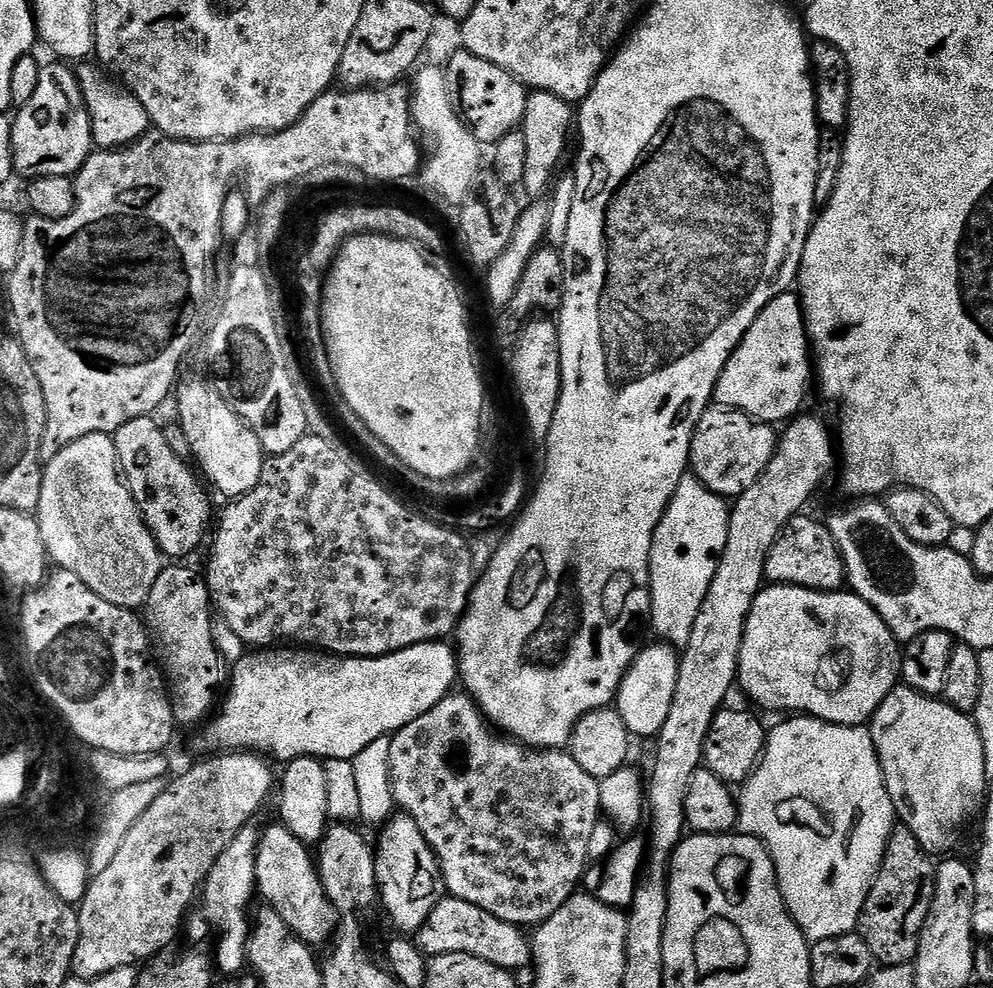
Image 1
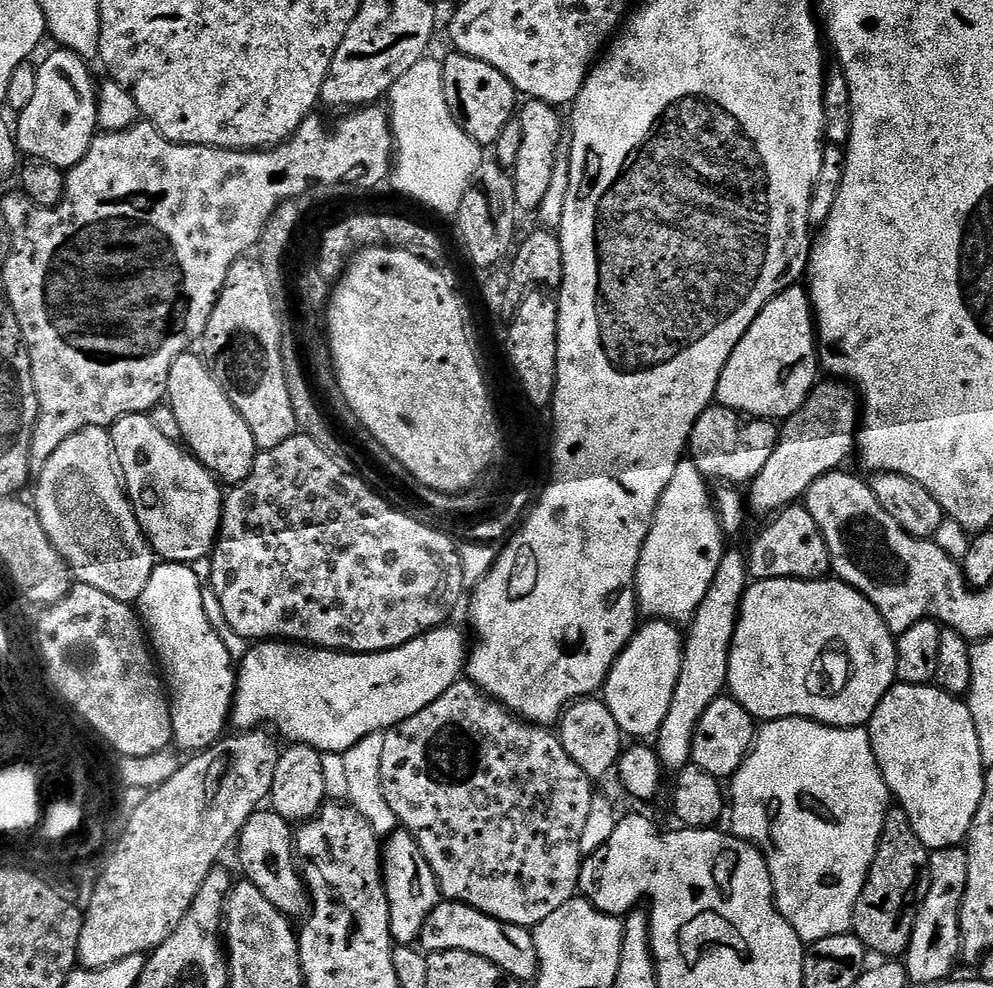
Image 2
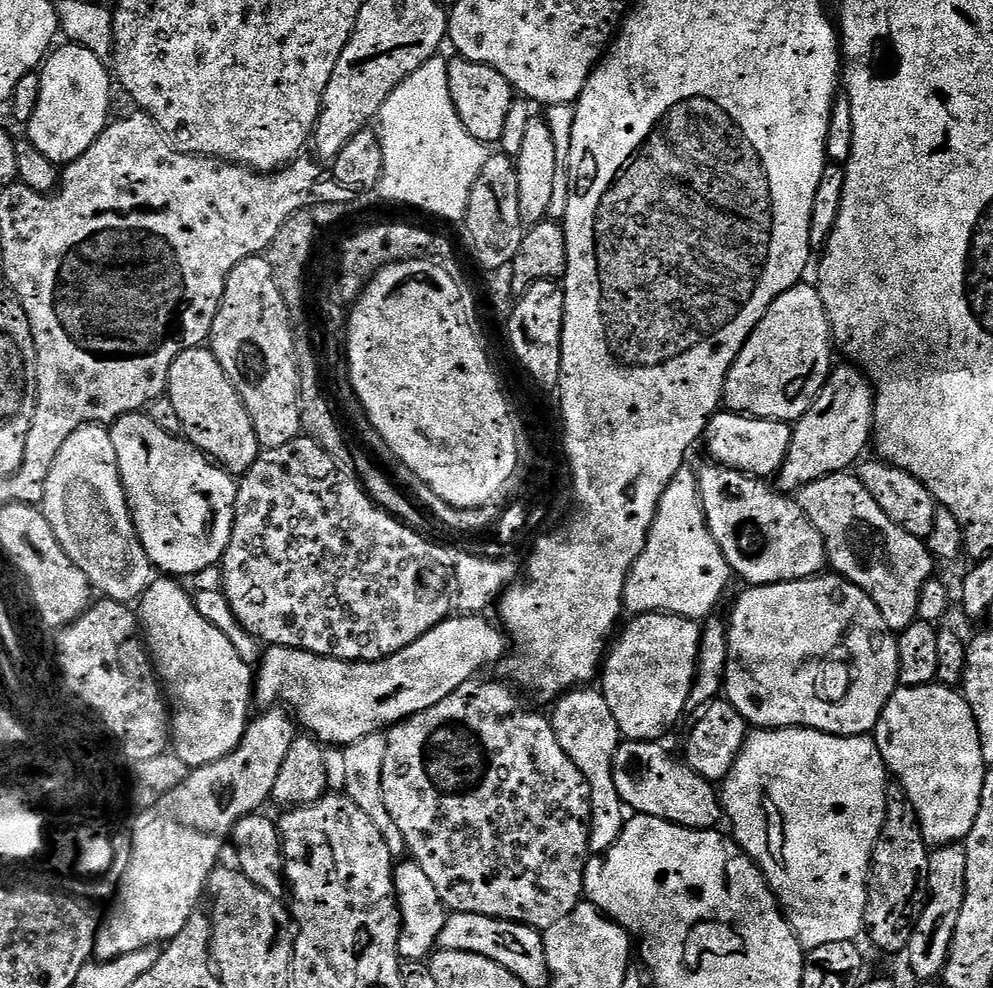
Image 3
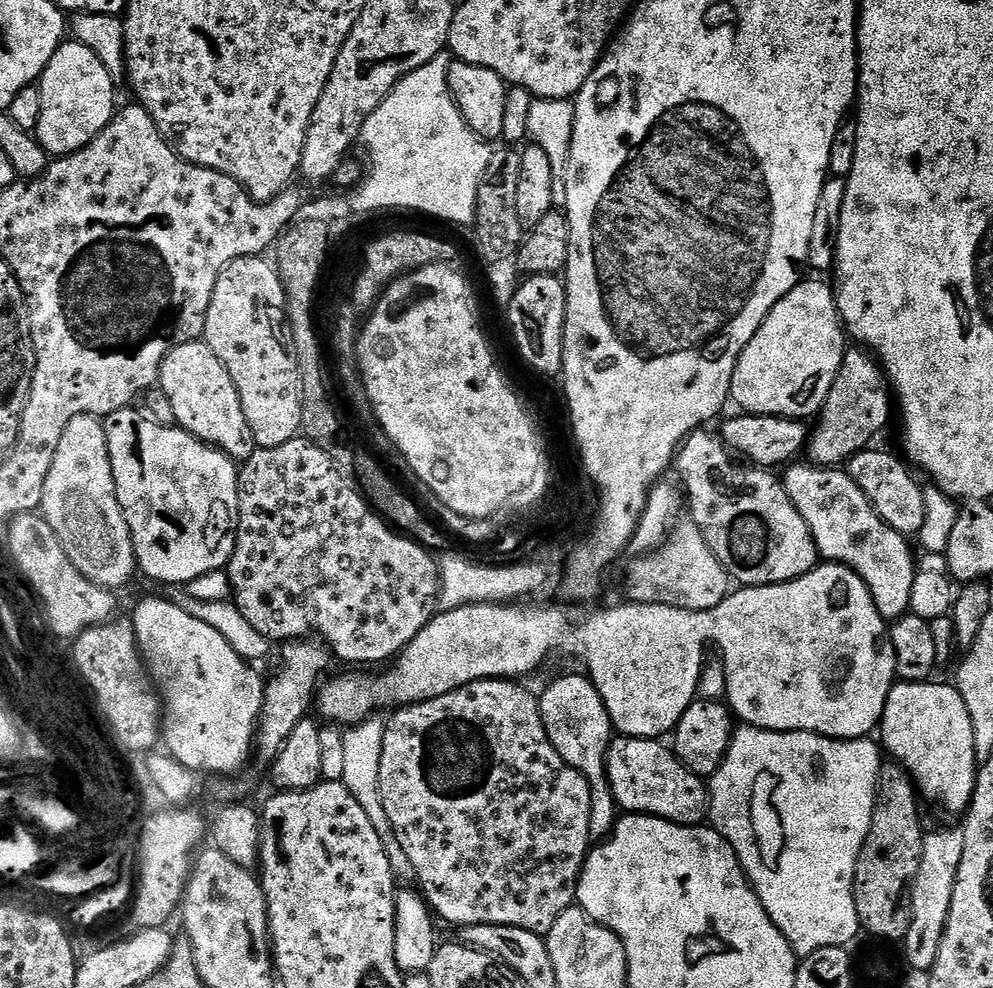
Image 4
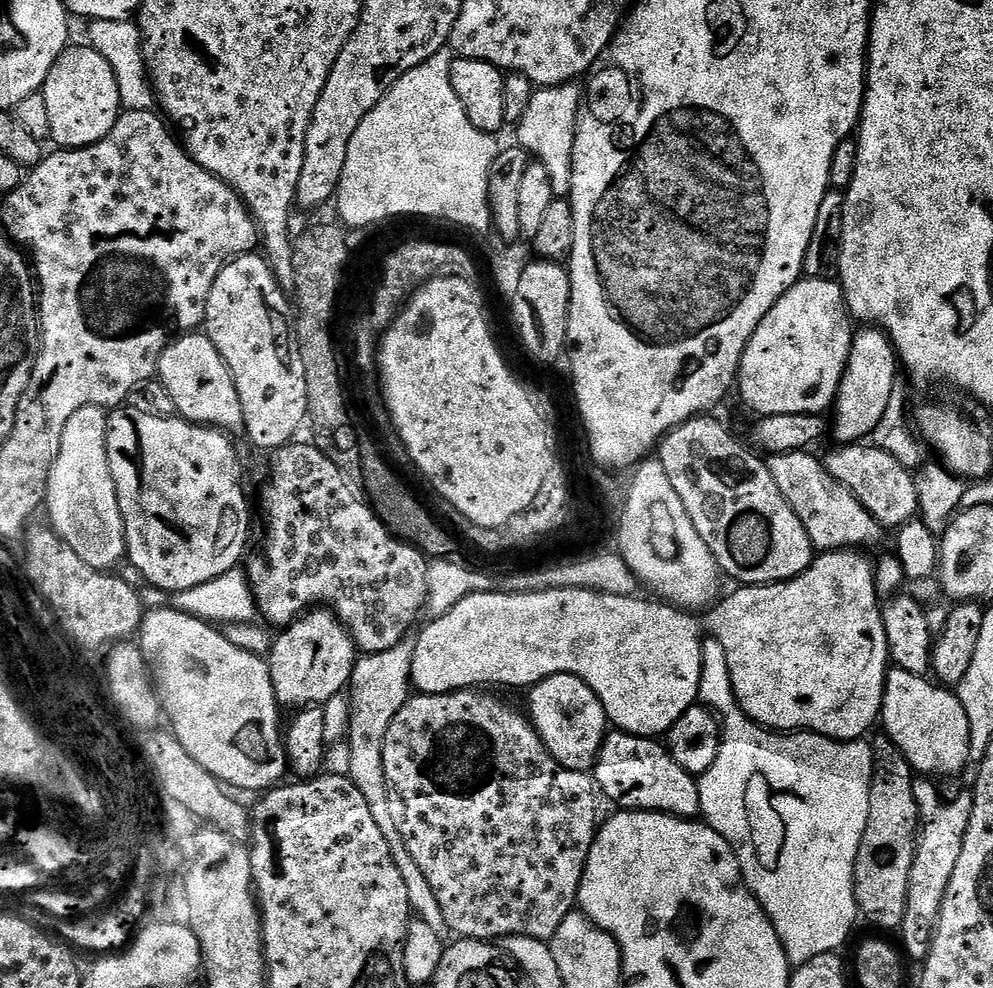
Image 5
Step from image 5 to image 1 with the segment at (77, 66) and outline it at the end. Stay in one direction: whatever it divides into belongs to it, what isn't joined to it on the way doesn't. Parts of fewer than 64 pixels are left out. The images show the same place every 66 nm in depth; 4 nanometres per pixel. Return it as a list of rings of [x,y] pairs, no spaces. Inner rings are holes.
[[[52,62],[49,66],[41,67],[40,69],[40,84],[36,88],[36,92],[32,97],[28,99],[27,104],[23,105],[19,109],[20,113],[15,113],[12,121],[12,137],[14,138],[14,162],[16,163],[16,171],[21,177],[35,178],[38,176],[71,176],[75,177],[76,173],[83,168],[85,162],[88,161],[88,157],[92,155],[94,151],[94,141],[92,139],[92,119],[88,113],[88,108],[84,104],[84,94],[80,90],[79,83],[76,78],[75,71],[67,63],[64,62]]]

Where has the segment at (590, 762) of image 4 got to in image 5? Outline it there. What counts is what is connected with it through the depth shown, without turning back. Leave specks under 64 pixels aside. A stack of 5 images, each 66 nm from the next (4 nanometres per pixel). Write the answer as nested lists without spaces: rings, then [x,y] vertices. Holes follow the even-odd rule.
[[[554,674],[535,685],[527,695],[527,715],[553,758],[570,770],[588,772],[595,769],[596,757],[600,755],[610,725],[592,687],[574,674]]]

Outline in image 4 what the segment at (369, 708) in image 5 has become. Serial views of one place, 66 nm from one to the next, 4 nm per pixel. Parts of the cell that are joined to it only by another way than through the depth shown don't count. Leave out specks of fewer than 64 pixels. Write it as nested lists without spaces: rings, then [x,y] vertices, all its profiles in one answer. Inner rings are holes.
[[[369,719],[367,722],[361,723],[355,730],[345,733],[343,738],[344,744],[344,774],[341,783],[350,790],[356,798],[358,804],[362,806],[366,814],[369,815],[370,822],[374,825],[374,830],[378,833],[378,838],[385,847],[386,854],[390,858],[390,866],[396,872],[397,877],[406,878],[412,876],[412,867],[410,866],[410,858],[406,858],[406,850],[402,847],[402,842],[398,839],[398,834],[394,831],[394,826],[387,817],[385,807],[382,804],[380,774],[381,774],[381,748],[384,741],[385,725],[383,721]]]

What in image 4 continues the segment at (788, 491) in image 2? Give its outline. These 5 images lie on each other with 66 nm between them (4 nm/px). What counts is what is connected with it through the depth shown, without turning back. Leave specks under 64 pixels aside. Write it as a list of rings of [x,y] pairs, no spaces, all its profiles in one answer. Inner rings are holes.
[[[852,347],[844,353],[834,386],[830,386],[830,394],[826,394],[826,402],[815,421],[816,428],[814,424],[808,438],[806,456],[816,466],[843,465],[849,458],[865,451],[871,445],[868,443],[872,436],[878,435],[888,424],[890,385],[871,351]]]

